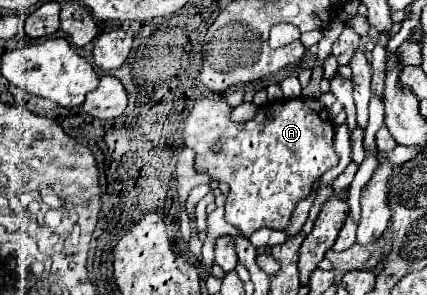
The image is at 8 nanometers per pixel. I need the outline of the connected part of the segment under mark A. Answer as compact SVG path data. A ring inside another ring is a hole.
M201 98L195 102L189 116L183 120L183 142L195 150L195 168L207 172L217 182L227 182L231 186L224 210L225 220L233 224L243 236L251 236L259 228L285 230L289 226L293 208L297 200L311 192L313 182L339 164L339 156L333 150L333 124L327 108L315 98L293 98L277 104L259 106L257 114L245 124L231 120L233 108L223 98Z

